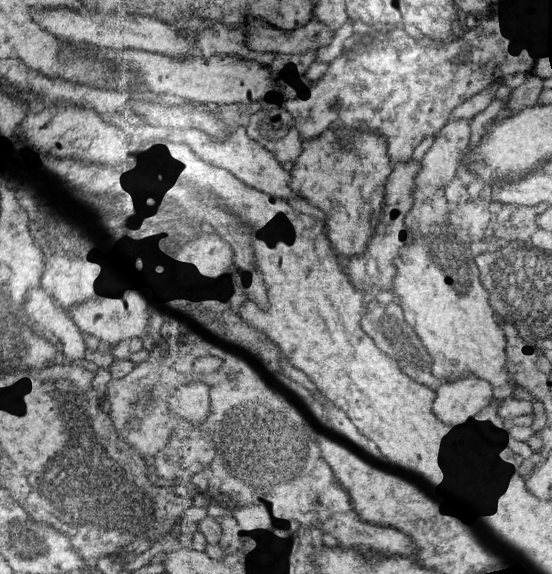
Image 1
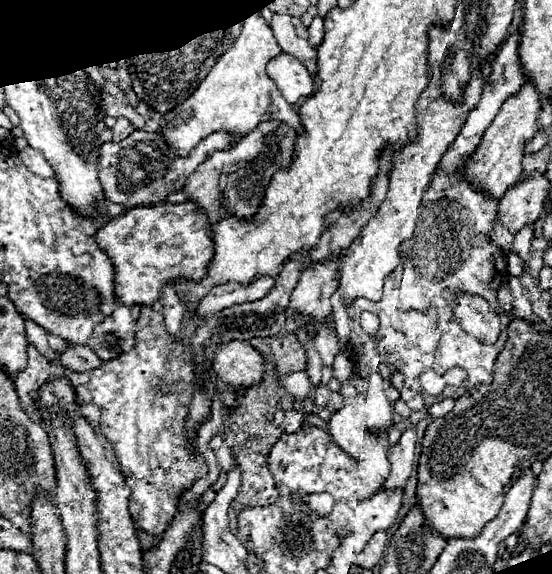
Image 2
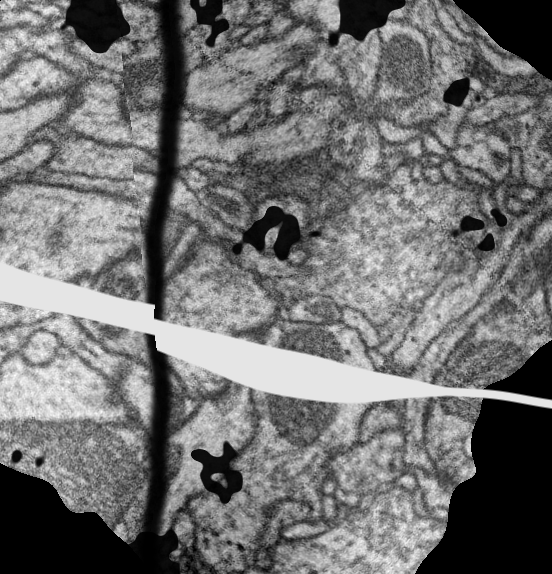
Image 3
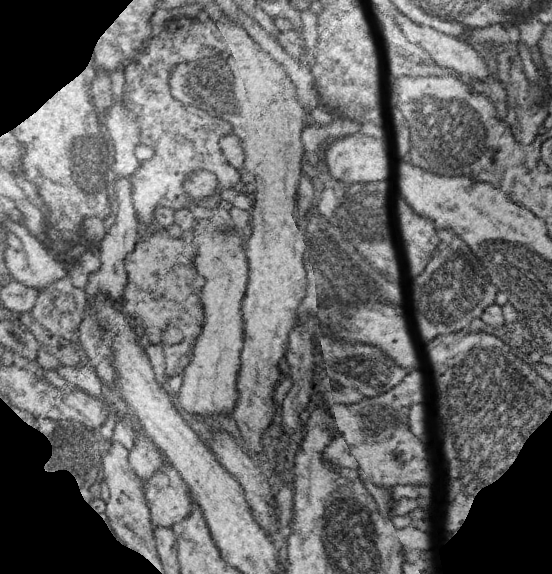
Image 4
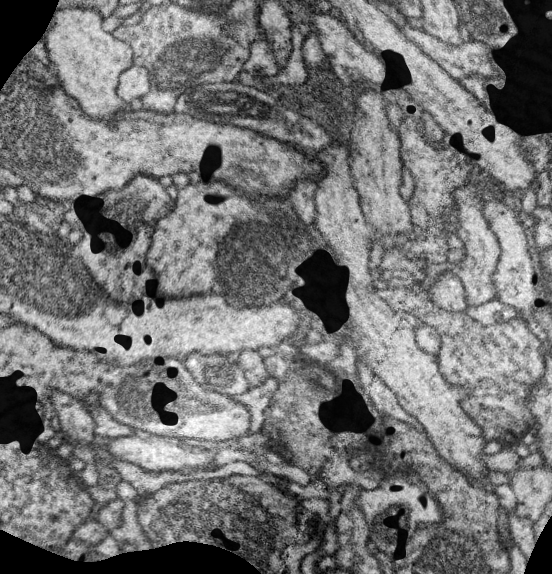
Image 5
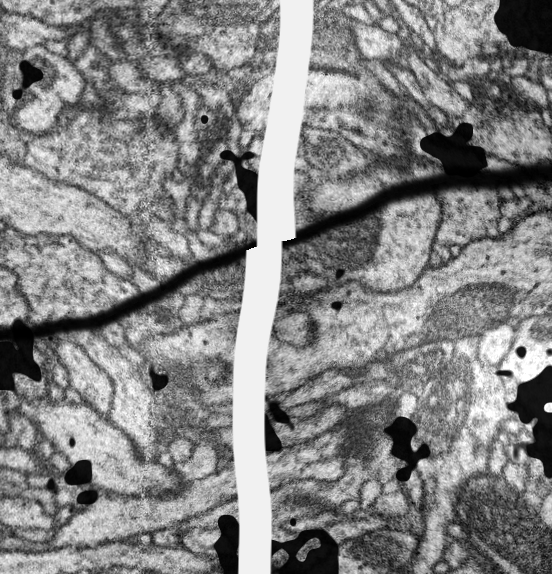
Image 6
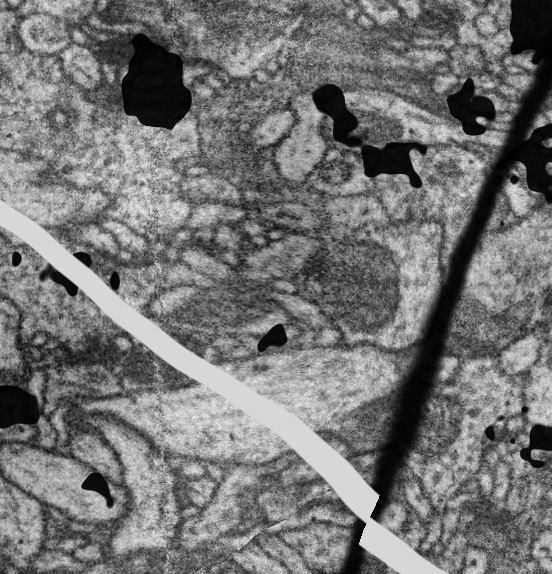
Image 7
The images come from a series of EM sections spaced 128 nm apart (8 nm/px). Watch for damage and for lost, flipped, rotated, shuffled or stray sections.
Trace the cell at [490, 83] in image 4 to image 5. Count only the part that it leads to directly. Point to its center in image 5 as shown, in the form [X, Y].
[107, 427]

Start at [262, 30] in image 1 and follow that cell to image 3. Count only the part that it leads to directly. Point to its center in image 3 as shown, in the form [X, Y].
[361, 470]

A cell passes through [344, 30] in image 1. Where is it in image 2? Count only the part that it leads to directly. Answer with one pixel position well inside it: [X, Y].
[36, 335]

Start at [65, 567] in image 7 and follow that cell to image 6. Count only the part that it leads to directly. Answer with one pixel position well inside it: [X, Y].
[15, 513]

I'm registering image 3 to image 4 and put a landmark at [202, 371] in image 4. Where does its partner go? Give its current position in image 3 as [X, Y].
[148, 81]

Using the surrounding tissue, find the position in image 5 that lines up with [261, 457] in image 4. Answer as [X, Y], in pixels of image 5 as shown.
[305, 37]

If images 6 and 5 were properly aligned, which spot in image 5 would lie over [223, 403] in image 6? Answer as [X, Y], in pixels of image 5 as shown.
[383, 167]

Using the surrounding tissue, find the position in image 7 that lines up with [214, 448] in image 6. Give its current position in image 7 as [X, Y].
[242, 499]

